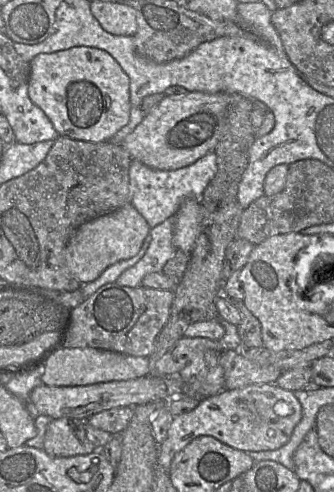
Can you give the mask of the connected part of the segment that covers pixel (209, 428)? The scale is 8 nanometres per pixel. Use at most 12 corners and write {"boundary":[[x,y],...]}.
{"boundary":[[277,384],[223,389],[173,417],[158,446],[168,472],[199,436],[276,450],[301,418]]}

